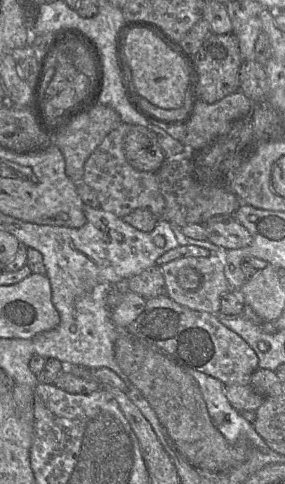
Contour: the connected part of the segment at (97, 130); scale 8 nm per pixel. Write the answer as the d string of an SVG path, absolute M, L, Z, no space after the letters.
M96 100L75 114L69 123L55 131L52 135L52 143L62 152L66 174L74 183L83 181L85 162L104 138L121 122L119 114L114 109L100 104L99 100Z

